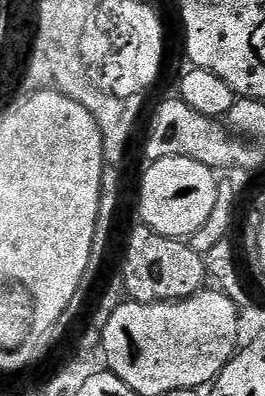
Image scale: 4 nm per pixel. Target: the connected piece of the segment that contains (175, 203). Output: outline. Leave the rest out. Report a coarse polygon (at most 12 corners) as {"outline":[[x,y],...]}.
{"outline":[[192,158],[153,161],[141,223],[189,238],[216,210],[219,177]]}

